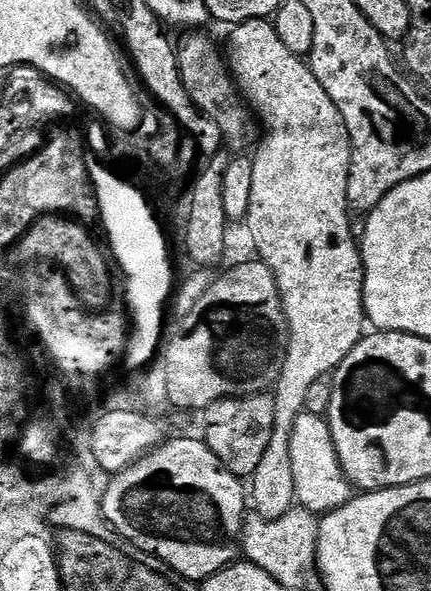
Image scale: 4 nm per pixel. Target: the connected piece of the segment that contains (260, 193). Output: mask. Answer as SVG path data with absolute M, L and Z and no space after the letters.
M256 18L255 20L238 23L232 27L232 30L233 32L229 38L229 50L227 46L229 73L233 75L237 88L241 91L241 97L255 111L256 117L263 127L263 137L260 139L260 142L262 141L261 147L259 147L259 142L259 145L256 147L256 150L258 149L257 154L254 153L252 155L251 204L249 205L247 225L249 225L249 234L253 237L253 246L257 249L256 257L260 261L265 262L267 268L271 268L271 272L275 276L275 284L279 288L283 312L289 325L289 347L287 348L287 356L283 364L283 372L279 376L276 386L271 391L275 400L275 428L271 432L271 444L267 444L267 452L263 452L263 460L259 460L259 468L255 468L253 477L247 486L247 494L251 499L252 513L258 514L261 518L278 518L286 514L287 511L294 509L297 500L295 496L295 475L291 472L291 428L295 428L295 420L299 420L299 416L305 413L307 391L311 389L311 384L314 380L319 380L319 376L324 374L332 375L339 363L360 344L363 335L366 333L365 266L361 262L361 248L358 239L355 237L355 230L353 234L353 226L349 223L351 207L347 200L347 180L349 179L351 152L353 149L349 143L349 133L339 108L333 103L331 96L327 96L327 92L323 92L323 84L319 84L319 80L315 80L315 76L312 70L309 69L306 59L293 54L283 44L283 40L279 39L279 34L273 26L272 21Z

